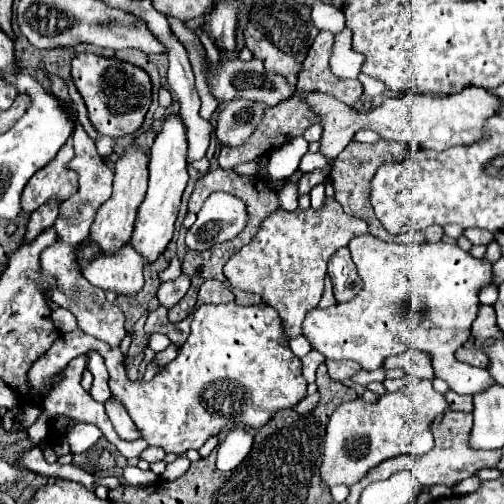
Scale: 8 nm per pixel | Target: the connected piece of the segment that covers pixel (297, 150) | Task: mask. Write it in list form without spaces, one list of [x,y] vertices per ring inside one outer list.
[[[302,136],[292,138],[290,142],[286,142],[280,148],[274,148],[270,152],[270,160],[268,160],[268,174],[274,180],[284,180],[290,178],[300,164],[300,158],[308,152],[308,142]]]

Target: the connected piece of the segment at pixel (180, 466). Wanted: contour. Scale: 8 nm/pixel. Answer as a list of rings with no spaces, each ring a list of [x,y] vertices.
[[[180,456],[176,462],[172,462],[172,464],[166,466],[166,472],[162,474],[162,478],[164,480],[174,480],[174,478],[182,476],[188,470],[188,466],[190,466],[190,460],[186,456]]]

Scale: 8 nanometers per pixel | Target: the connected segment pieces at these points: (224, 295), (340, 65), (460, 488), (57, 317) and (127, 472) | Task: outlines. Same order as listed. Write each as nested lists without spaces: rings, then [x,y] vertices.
[[[206,280],[198,292],[198,306],[202,304],[222,304],[232,302],[234,294],[218,280]]]
[[[347,27],[334,38],[330,68],[338,78],[356,78],[364,64],[364,56],[352,50],[352,33]]]
[[[472,476],[472,478],[466,478],[460,484],[456,484],[454,486],[454,494],[470,494],[470,492],[476,492],[480,486],[482,486],[482,480]]]
[[[56,308],[53,310],[52,321],[54,322],[55,328],[62,334],[78,328],[74,315],[64,308]]]
[[[126,466],[124,468],[124,480],[130,486],[136,488],[146,488],[150,482],[156,482],[158,476],[152,470],[140,470],[138,466]]]

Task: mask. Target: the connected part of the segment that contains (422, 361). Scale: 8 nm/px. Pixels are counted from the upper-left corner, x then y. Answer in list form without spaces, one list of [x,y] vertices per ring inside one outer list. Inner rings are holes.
[[[408,350],[402,356],[390,356],[386,360],[386,368],[404,368],[410,376],[418,376],[418,378],[434,378],[434,370],[430,364],[430,356],[418,350]],[[394,358],[394,364],[392,364]]]

